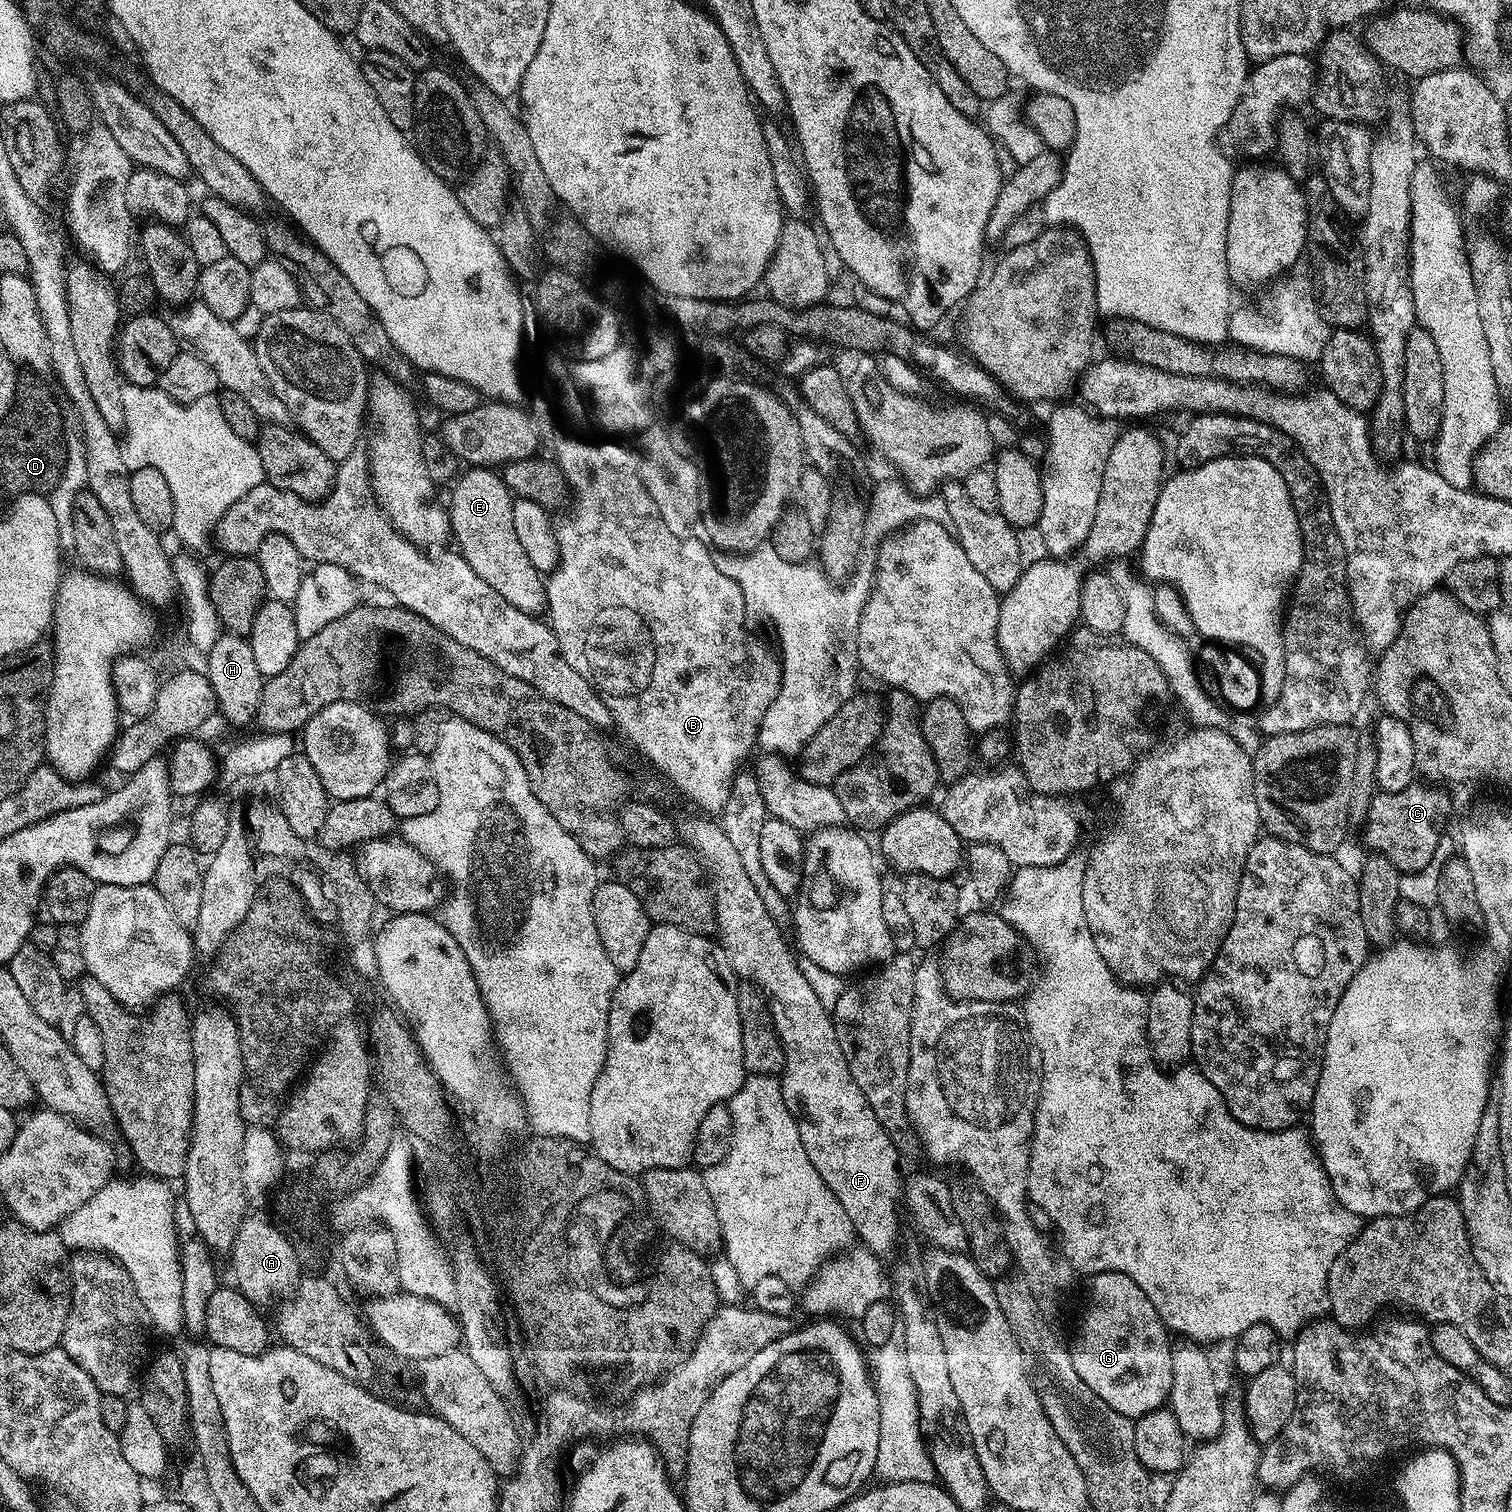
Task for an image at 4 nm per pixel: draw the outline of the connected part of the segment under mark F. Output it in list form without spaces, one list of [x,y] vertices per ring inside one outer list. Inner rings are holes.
[[[715,819],[680,820],[679,831],[688,841],[687,847],[698,857],[707,879],[710,881],[712,898],[716,906],[716,932],[718,943],[724,949],[733,973],[741,981],[756,985],[768,1001],[768,1009],[776,1032],[780,1035],[780,1044],[784,1048],[784,1070],[780,1073],[780,1089],[786,1102],[786,1110],[794,1118],[798,1126],[798,1134],[802,1137],[802,1146],[806,1146],[806,1155],[814,1170],[818,1170],[822,1182],[830,1186],[834,1198],[842,1202],[842,1210],[846,1210],[846,1218],[850,1218],[852,1231],[859,1243],[873,1253],[884,1258],[887,1252],[896,1248],[896,1239],[900,1236],[900,1212],[902,1216],[902,1175],[899,1164],[902,1157],[897,1152],[892,1139],[886,1130],[874,1118],[874,1110],[870,1110],[870,1102],[866,1102],[866,1094],[858,1090],[858,1082],[854,1082],[854,1074],[846,1066],[846,1058],[842,1054],[842,1046],[838,1046],[838,1034],[834,1030],[832,1013],[823,1008],[814,994],[813,987],[806,982],[800,972],[799,959],[792,957],[784,936],[780,933],[777,917],[766,910],[766,902],[758,898],[758,890],[754,890],[754,882],[750,882],[750,874],[742,867],[734,845],[726,838],[726,830]]]

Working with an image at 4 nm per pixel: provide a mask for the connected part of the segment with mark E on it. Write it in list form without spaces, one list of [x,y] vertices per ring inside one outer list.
[[[469,467],[457,475],[451,485],[452,497],[446,500],[450,536],[464,561],[510,606],[523,612],[540,614],[546,608],[546,584],[542,573],[530,566],[530,558],[522,551],[514,535],[514,522],[510,522],[513,493],[504,484],[503,475],[492,468]]]

